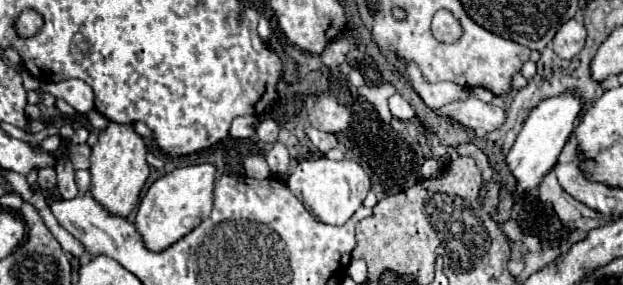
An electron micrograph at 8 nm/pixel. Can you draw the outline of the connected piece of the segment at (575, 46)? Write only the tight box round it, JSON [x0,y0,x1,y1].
[554,18,586,58]

